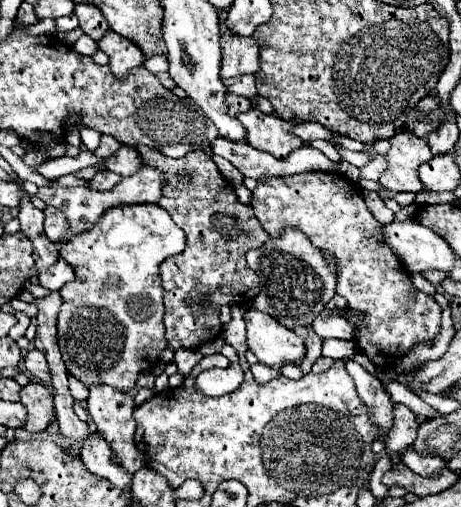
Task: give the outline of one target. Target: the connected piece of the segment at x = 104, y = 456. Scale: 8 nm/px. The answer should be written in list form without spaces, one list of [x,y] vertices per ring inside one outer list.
[[[93,433],[91,439],[83,445],[81,461],[93,475],[107,479],[115,487],[119,487],[119,489],[131,487],[133,473],[127,473],[121,465],[115,463],[113,449],[109,447],[109,443],[99,433]]]

